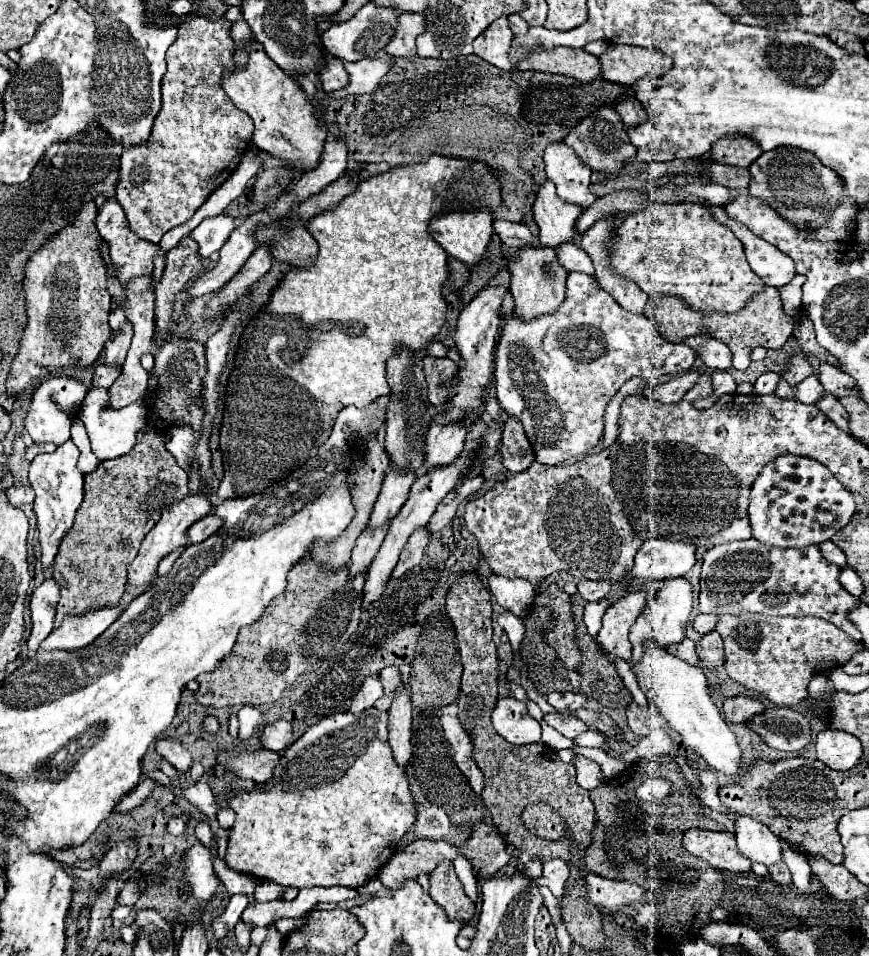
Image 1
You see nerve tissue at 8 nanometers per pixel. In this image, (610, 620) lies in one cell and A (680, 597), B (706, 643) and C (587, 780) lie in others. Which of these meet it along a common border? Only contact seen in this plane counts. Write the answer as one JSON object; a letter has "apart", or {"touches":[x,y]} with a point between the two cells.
{"A":{"touches":[635,621]},"B":"apart","C":"apart"}

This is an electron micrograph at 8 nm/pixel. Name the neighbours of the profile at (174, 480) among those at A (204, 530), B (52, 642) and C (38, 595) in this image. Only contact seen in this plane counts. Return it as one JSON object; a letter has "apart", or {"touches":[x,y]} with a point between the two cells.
{"A":"apart","B":{"touches":[85,610]},"C":{"touches":[58,601]}}

